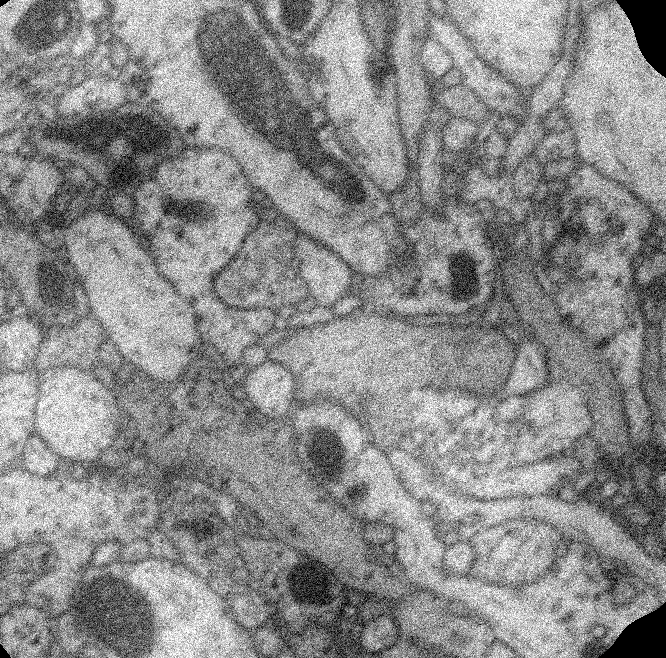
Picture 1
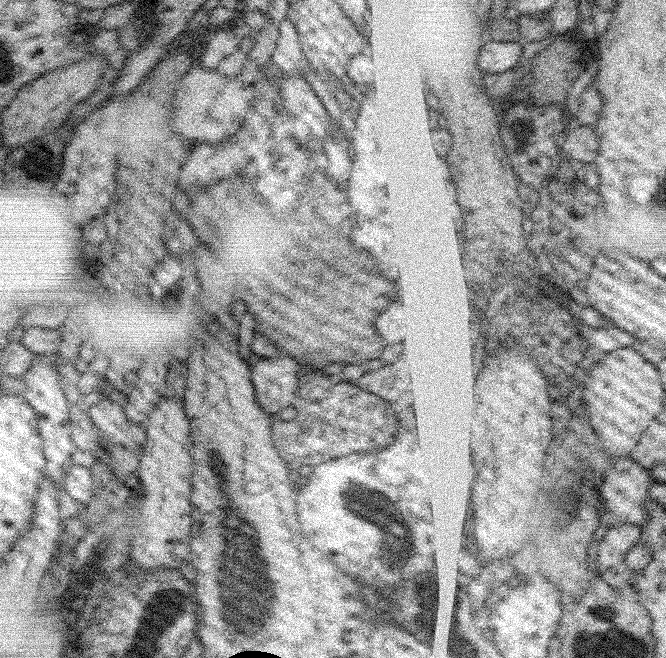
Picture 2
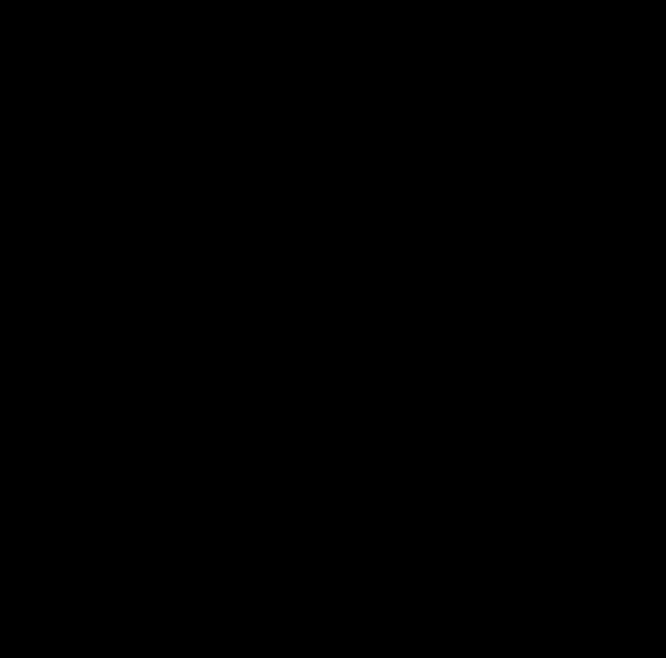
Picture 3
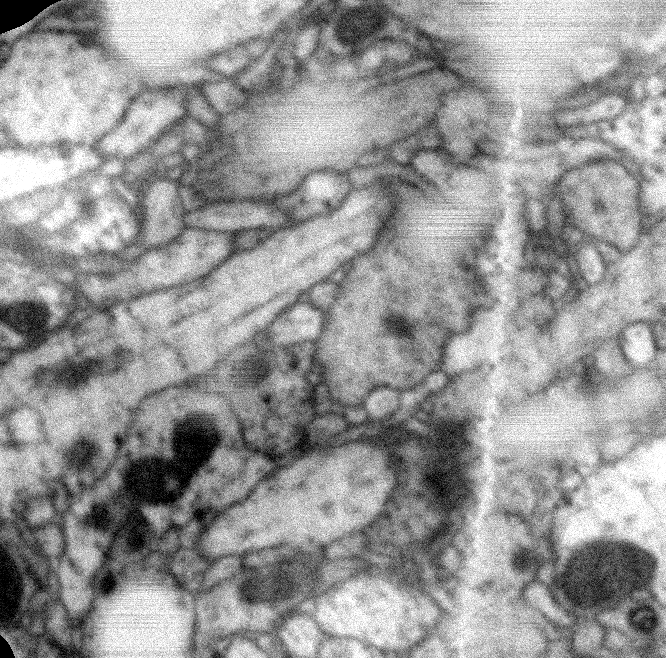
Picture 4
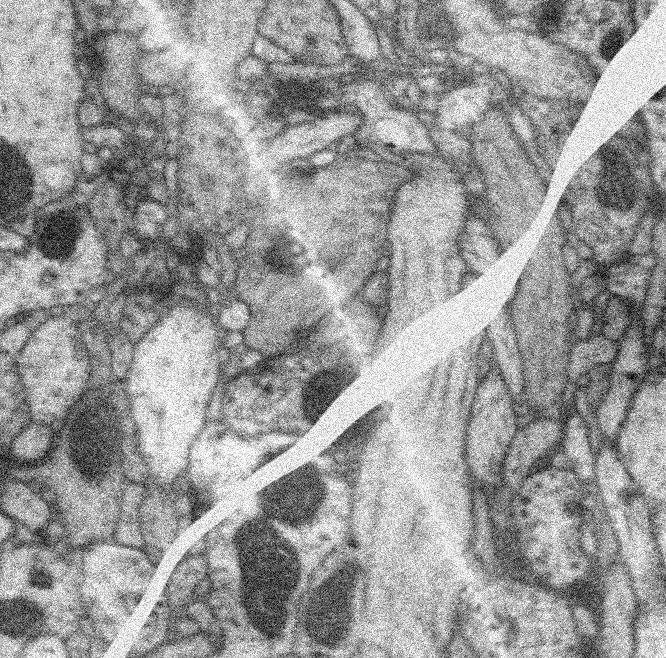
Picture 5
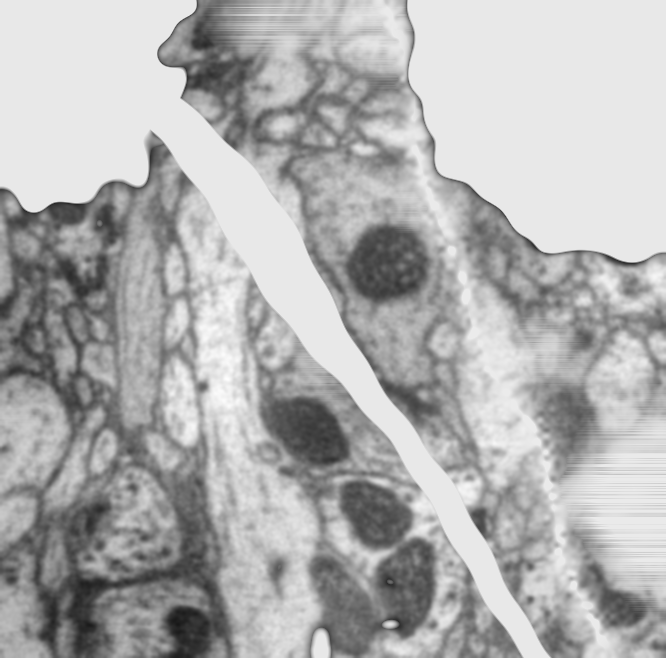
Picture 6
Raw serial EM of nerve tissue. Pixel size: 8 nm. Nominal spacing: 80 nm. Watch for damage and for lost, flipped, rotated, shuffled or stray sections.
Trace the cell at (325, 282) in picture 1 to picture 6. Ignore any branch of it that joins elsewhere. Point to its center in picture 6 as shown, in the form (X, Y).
(276, 339)

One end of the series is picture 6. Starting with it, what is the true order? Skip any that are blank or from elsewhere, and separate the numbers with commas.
6, 5, 4, 2, 1

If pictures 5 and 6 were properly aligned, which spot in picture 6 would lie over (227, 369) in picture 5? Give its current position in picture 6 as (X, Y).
(445, 402)

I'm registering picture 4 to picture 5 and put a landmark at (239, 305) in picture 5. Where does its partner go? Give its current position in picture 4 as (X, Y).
(390, 398)

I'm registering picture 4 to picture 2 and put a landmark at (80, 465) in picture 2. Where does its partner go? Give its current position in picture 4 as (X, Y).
(104, 185)

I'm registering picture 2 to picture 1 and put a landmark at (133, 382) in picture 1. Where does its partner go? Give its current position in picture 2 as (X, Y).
(554, 391)

